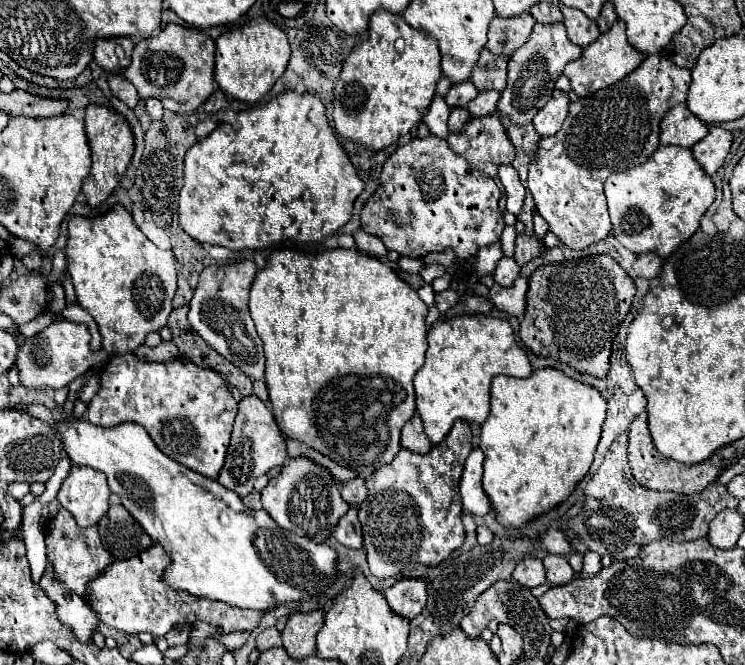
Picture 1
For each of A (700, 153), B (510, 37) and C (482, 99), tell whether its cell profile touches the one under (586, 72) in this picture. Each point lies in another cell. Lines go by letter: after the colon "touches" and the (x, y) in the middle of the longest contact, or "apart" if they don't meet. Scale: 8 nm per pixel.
A: apart
B: apart
C: apart

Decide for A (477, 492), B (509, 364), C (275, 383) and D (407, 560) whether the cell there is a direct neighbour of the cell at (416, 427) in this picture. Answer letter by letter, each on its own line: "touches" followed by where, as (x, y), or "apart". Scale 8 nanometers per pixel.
A: apart
B: touches (423, 428)
C: touches (401, 430)
D: touches (417, 452)

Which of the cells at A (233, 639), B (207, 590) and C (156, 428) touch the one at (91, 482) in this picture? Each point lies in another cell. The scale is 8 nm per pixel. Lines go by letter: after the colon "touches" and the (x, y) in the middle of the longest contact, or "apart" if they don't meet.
A: apart
B: touches (96, 470)
C: apart

